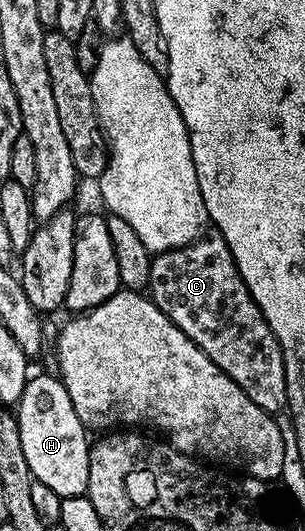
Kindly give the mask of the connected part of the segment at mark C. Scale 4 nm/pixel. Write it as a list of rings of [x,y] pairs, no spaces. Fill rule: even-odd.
[[[201,235],[188,245],[153,256],[150,267],[150,283],[147,292],[152,302],[166,314],[199,349],[234,383],[238,383],[267,413],[277,414],[288,404],[284,353],[280,350],[274,331],[266,323],[262,311],[254,303],[238,267],[234,255],[219,235]]]

